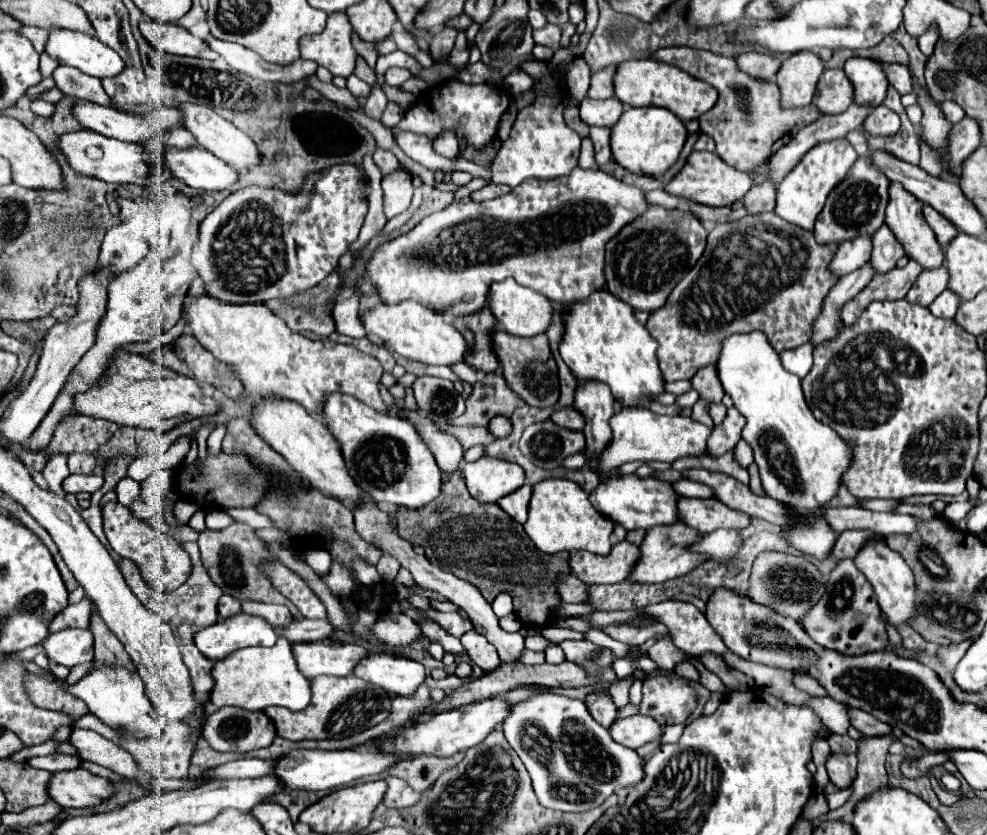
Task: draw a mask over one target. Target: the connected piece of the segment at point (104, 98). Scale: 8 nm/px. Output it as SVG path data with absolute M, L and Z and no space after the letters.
M58 66L52 74L56 88L60 92L64 92L66 96L72 98L80 98L80 100L92 100L96 104L104 104L104 106L112 106L114 102L110 100L110 96L104 92L102 84L98 78L92 78L76 68L70 66Z

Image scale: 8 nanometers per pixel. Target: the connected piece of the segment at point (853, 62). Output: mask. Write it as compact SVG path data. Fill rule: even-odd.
M854 56L846 62L844 72L854 86L854 102L860 106L880 106L886 98L888 80L882 66L874 60Z

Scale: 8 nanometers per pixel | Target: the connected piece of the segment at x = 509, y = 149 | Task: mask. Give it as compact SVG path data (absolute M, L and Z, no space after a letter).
M538 94L536 102L518 112L518 118L512 126L512 132L502 148L498 150L490 170L494 184L508 184L510 188L522 184L526 178L538 180L554 180L560 176L570 176L570 172L578 166L580 156L580 136L570 130L562 118L564 104L572 104L568 96L544 96Z

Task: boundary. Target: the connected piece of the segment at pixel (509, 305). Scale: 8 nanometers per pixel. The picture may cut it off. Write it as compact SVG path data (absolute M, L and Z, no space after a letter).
M508 278L504 282L494 282L488 292L488 308L492 310L496 318L498 330L504 330L514 336L536 336L546 332L550 324L550 300L538 292L532 292L528 288L522 288L516 280Z

